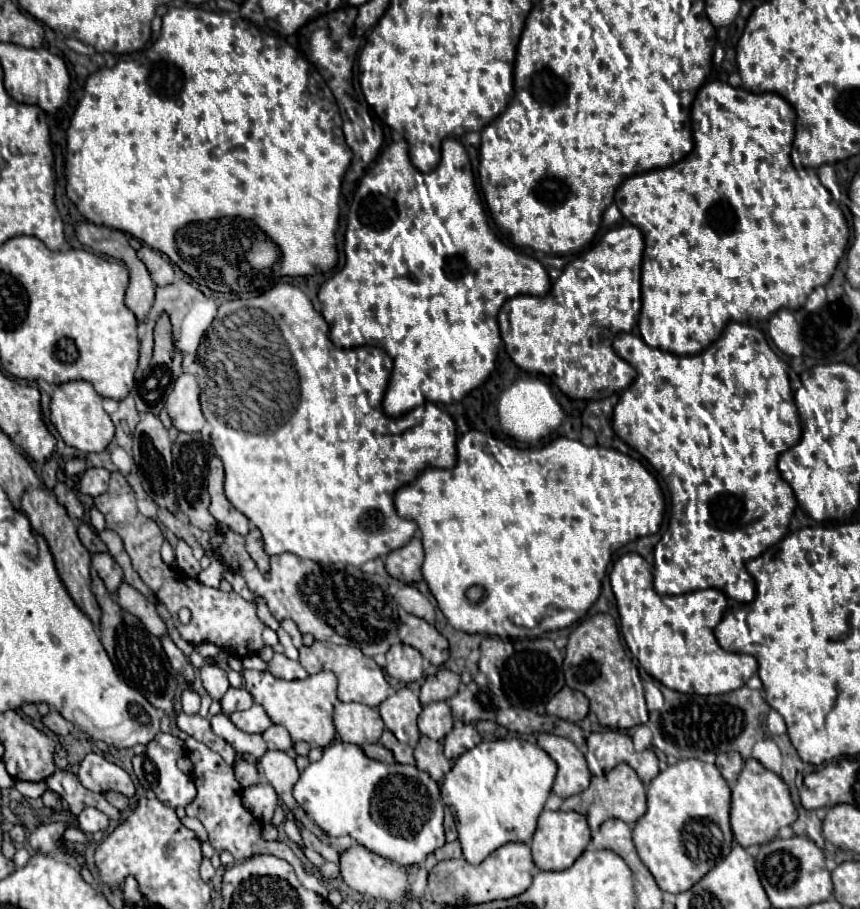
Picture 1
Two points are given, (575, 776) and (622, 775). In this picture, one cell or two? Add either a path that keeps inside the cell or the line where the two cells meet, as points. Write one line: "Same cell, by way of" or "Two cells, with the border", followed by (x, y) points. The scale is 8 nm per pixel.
Two cells, with the border (561, 800), (567, 799), (568, 797), (572, 797), (572, 795), (578, 795), (578, 793), (582, 793), (582, 791), (585, 791), (589, 787), (591, 776)

